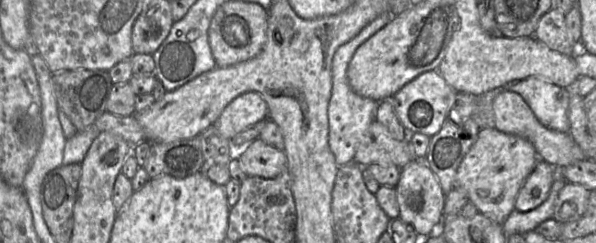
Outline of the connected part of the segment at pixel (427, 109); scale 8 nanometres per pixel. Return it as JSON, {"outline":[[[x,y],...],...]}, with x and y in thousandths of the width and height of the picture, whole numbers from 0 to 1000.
{"outline":[[[723,288],[683,342],[654,412],[685,547],[710,547],[723,564],[738,539],[752,490],[765,383],[733,288]]]}

